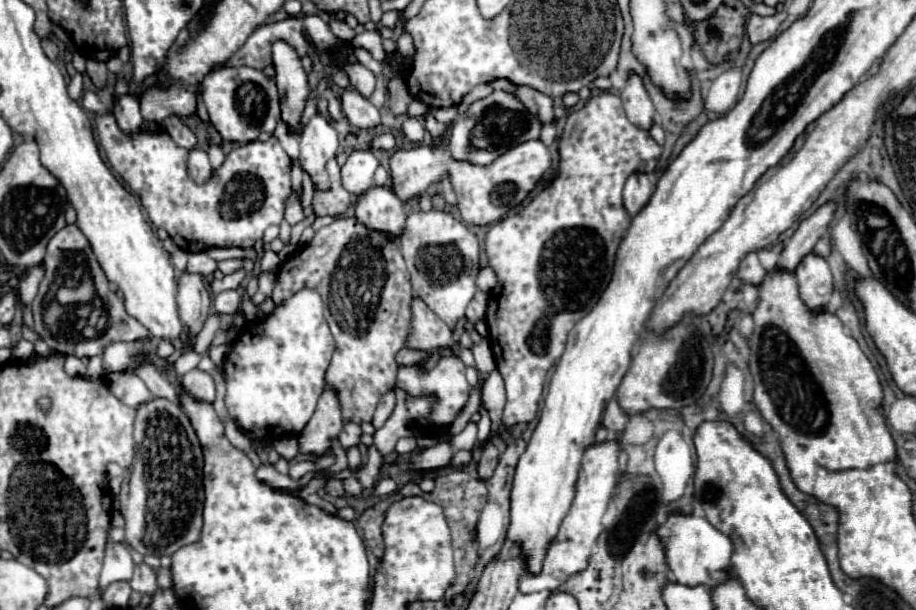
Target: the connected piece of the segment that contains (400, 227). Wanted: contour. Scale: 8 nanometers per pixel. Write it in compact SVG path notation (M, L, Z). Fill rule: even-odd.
M372 187L366 197L358 199L356 219L366 227L396 239L406 229L406 209L388 187Z

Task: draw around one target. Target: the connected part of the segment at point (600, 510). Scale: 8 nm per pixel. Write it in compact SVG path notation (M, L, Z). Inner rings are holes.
M616 437L606 439L606 441L596 441L586 449L584 459L582 459L580 477L576 483L576 497L572 501L568 515L564 517L564 521L560 525L560 537L552 541L552 545L544 557L544 563L542 563L542 571L538 575L524 573L520 577L522 593L556 591L566 577L586 569L588 559L592 555L592 547L596 545L596 539L602 531L602 515L606 513L612 491L616 487L616 477L620 473L620 451L622 451L622 447Z

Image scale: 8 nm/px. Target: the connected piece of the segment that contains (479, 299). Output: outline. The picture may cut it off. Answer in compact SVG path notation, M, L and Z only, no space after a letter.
M478 291L476 297L470 301L470 305L466 309L466 315L464 315L464 331L466 333L470 333L474 329L476 321L484 319L484 315L486 315L486 301L488 301L488 297L482 291Z

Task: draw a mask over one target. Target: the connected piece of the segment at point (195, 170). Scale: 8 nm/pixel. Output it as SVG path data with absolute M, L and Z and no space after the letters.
M192 149L188 157L188 175L196 185L204 185L212 177L212 167L208 161L206 151L202 149Z

